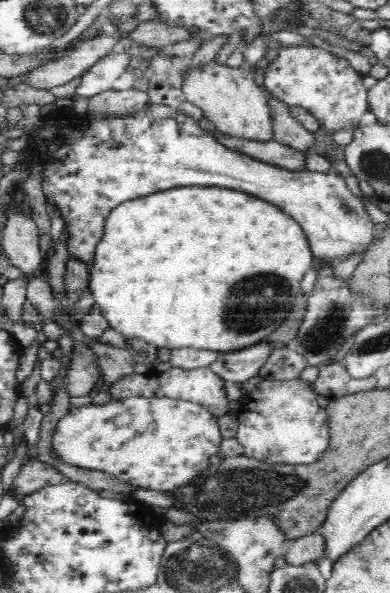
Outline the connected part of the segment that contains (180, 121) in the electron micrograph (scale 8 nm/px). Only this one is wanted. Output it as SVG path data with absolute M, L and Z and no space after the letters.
M149 102L128 114L113 116L88 110L77 114L72 106L63 106L51 112L47 118L40 118L36 129L20 141L20 153L24 155L24 164L29 167L27 156L35 154L43 158L41 189L47 197L47 205L59 210L67 230L67 251L70 258L79 261L92 272L96 257L96 248L103 238L106 220L117 206L131 202L149 194L181 188L181 186L221 186L243 190L253 196L259 196L267 202L273 202L289 216L301 223L315 258L322 261L337 261L355 250L362 251L374 238L374 223L369 218L362 200L353 195L345 184L344 178L335 172L322 173L313 171L293 171L275 166L273 163L253 158L240 150L225 146L218 139L219 133L209 132L199 125L199 120L181 112L178 108Z

